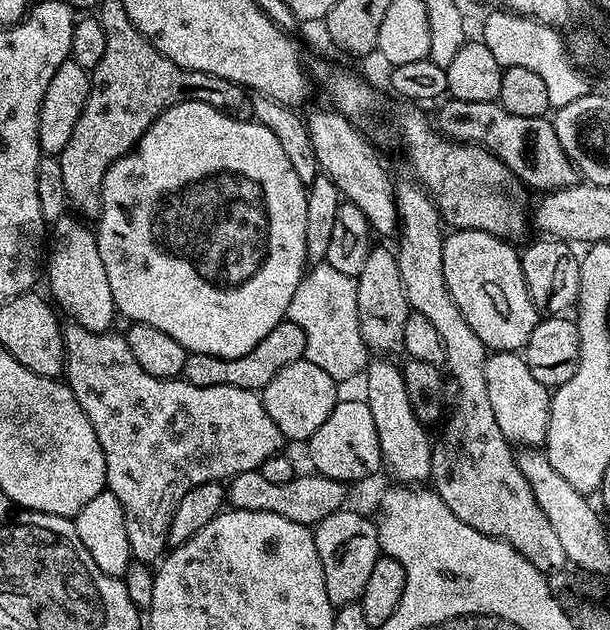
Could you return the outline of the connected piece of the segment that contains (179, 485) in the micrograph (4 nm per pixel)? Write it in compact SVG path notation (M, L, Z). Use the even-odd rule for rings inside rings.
M69 322L63 328L65 334L65 370L67 385L74 392L79 406L90 419L95 437L102 446L106 463L105 488L123 506L123 518L127 522L127 542L133 551L133 559L153 566L166 555L169 523L187 490L203 486L207 482L228 481L238 472L256 472L268 456L278 455L283 437L279 426L267 414L260 395L252 388L239 386L191 386L184 378L164 380L151 378L135 362L131 346L124 335L110 330L101 333L88 332L83 326Z

